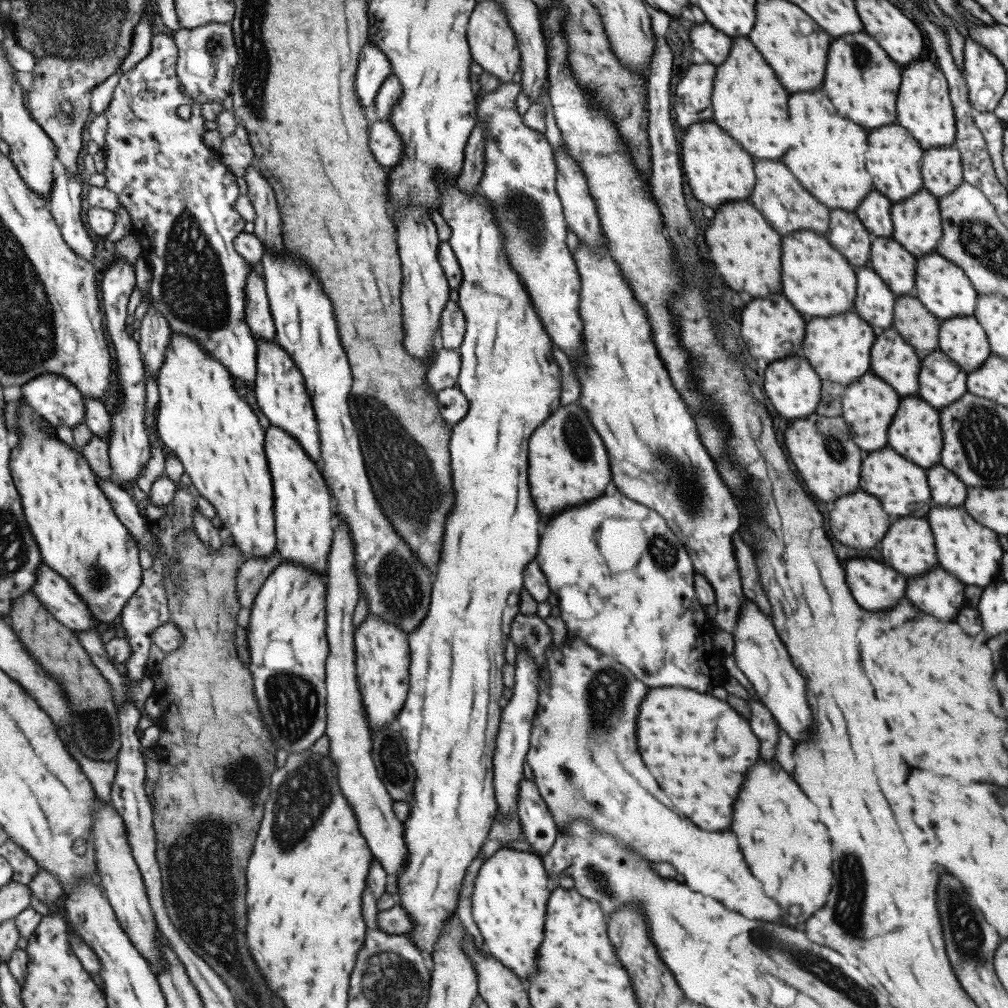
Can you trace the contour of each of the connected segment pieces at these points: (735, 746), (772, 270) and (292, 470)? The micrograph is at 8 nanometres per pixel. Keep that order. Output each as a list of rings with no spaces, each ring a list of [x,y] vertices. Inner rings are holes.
[[[651,688],[637,714],[637,748],[647,770],[671,802],[701,830],[725,830],[731,822],[731,804],[743,782],[743,772],[759,758],[759,743],[747,719],[725,701],[685,688]]]
[[[739,199],[724,202],[719,208],[714,210],[714,216],[707,222],[704,232],[704,239],[709,249],[709,258],[713,262],[715,270],[719,272],[722,280],[727,282],[735,292],[741,290],[747,292],[749,296],[765,298],[767,294],[773,294],[779,290],[779,236],[777,232],[763,220],[749,200]]]
[[[269,424],[265,430],[264,451],[271,477],[275,546],[280,560],[296,562],[309,568],[309,571],[317,571],[325,576],[333,537],[334,510],[326,481],[297,441],[276,426]]]

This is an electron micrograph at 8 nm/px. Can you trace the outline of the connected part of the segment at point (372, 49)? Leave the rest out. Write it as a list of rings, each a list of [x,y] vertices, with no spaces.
[[[366,43],[359,52],[358,66],[354,77],[355,97],[359,99],[365,114],[372,117],[373,99],[389,74],[389,59],[377,47]]]

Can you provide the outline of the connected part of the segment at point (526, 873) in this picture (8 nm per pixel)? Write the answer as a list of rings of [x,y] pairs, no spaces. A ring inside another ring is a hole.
[[[499,847],[490,857],[483,860],[474,878],[471,893],[471,914],[481,934],[481,945],[485,952],[496,958],[503,966],[511,969],[522,982],[523,990],[529,988],[527,976],[535,972],[535,956],[543,938],[543,922],[546,900],[551,887],[542,860],[529,851],[519,851],[509,847]]]

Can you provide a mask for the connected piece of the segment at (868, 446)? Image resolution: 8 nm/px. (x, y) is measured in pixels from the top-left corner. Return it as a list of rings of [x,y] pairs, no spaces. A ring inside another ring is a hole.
[[[871,371],[865,372],[864,375],[843,387],[840,410],[852,434],[853,442],[863,451],[863,454],[887,447],[886,432],[899,404],[898,394]]]

